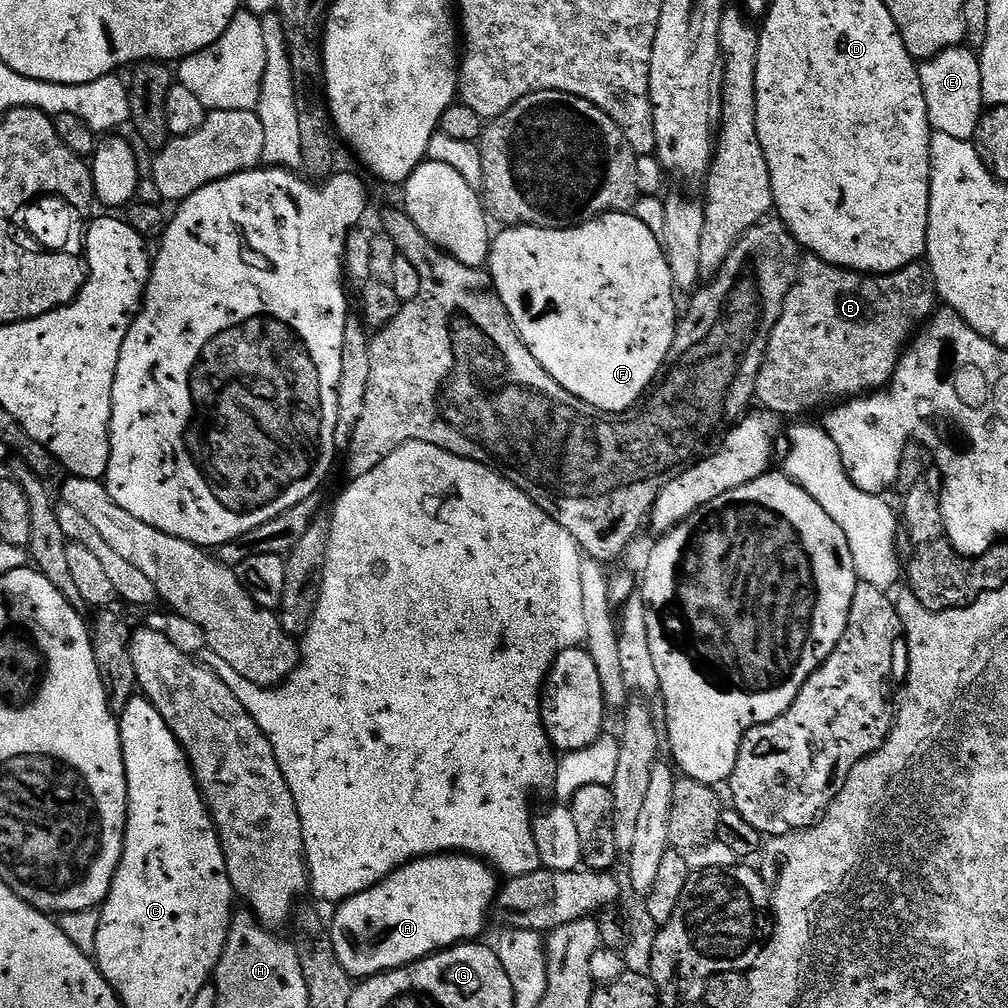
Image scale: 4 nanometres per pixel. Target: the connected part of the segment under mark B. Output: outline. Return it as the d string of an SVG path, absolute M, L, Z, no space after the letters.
M805 255L800 262L796 284L790 290L782 314L770 334L764 365L756 383L759 407L777 417L800 416L823 404L832 406L837 402L847 402L891 385L906 345L937 308L936 280L927 263L917 262L897 272L865 274L849 272L847 268L827 264L817 256Z

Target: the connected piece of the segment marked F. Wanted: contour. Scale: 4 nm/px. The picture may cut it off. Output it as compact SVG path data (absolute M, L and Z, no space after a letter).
M605 212L603 216L594 218L590 222L580 224L576 228L535 228L534 226L508 226L504 232L495 233L488 250L487 271L492 277L492 284L496 293L502 298L502 306L510 314L522 342L542 362L542 370L562 386L562 390L570 390L574 398L586 402L603 412L627 412L637 407L642 397L652 387L654 381L661 375L662 369L668 363L670 346L674 342L678 311L676 312L676 296L678 289L672 281L672 271L668 265L668 256L664 253L661 237L650 234L647 226L642 226L632 212Z

